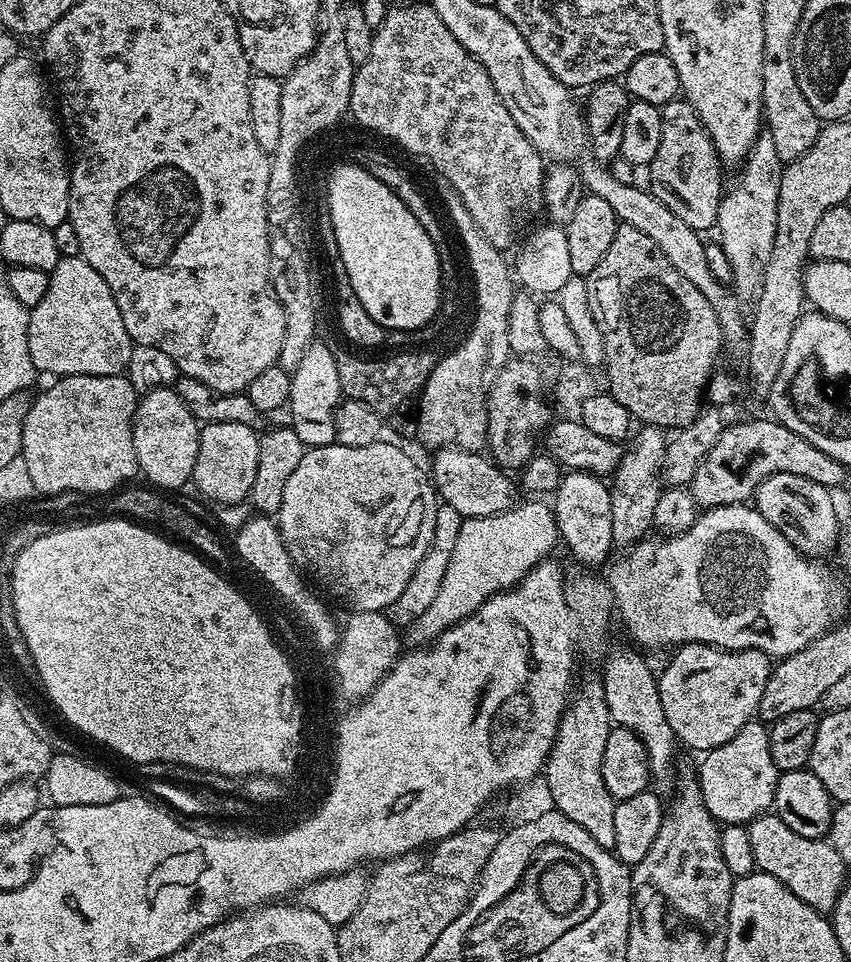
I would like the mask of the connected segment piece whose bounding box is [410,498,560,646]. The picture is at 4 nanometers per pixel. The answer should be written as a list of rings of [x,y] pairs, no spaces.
[[[532,498],[529,504],[522,505],[521,503],[496,516],[470,516],[462,520],[461,533],[458,534],[454,552],[450,556],[449,566],[446,567],[446,574],[442,579],[441,589],[438,590],[438,596],[427,607],[426,612],[410,625],[413,645],[424,646],[435,640],[447,628],[477,612],[494,594],[515,588],[531,568],[538,566],[543,560],[553,555],[552,547],[560,540],[556,514],[551,503],[543,504],[540,500],[543,499]]]

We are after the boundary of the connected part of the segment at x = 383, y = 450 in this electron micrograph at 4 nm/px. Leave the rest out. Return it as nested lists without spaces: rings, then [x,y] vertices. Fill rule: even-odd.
[[[377,442],[368,446],[346,446],[340,443],[327,444],[317,448],[308,448],[304,453],[302,462],[298,462],[294,474],[286,478],[286,491],[282,493],[282,506],[275,513],[274,519],[280,529],[280,537],[301,573],[312,571],[311,579],[329,588],[340,600],[349,604],[349,609],[357,612],[384,612],[406,590],[407,584],[414,574],[415,568],[422,562],[432,544],[435,530],[435,512],[438,505],[438,493],[429,477],[399,448],[396,444]]]

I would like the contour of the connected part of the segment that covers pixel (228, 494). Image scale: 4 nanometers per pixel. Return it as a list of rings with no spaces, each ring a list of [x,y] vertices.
[[[238,422],[205,424],[200,429],[198,462],[194,462],[191,483],[213,505],[242,503],[252,494],[254,474],[258,470],[257,429]]]

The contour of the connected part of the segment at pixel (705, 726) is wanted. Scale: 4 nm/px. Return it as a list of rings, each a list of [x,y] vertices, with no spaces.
[[[682,644],[675,649],[672,661],[659,673],[662,711],[666,713],[666,722],[674,730],[677,741],[697,754],[703,754],[730,742],[742,726],[751,722],[758,713],[758,702],[766,691],[766,682],[770,678],[774,664],[762,650],[747,648],[741,652],[729,652],[726,648],[715,648],[709,644]]]

